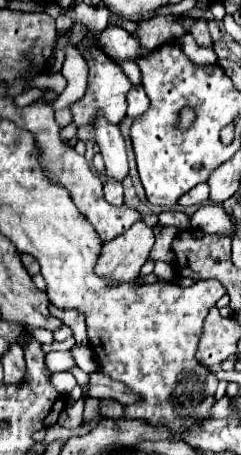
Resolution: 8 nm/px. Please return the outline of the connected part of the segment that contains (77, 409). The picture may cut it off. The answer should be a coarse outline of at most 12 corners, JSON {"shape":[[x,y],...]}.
{"shape":[[82,397],[72,407],[66,408],[59,425],[75,429],[83,421],[84,399]]}

